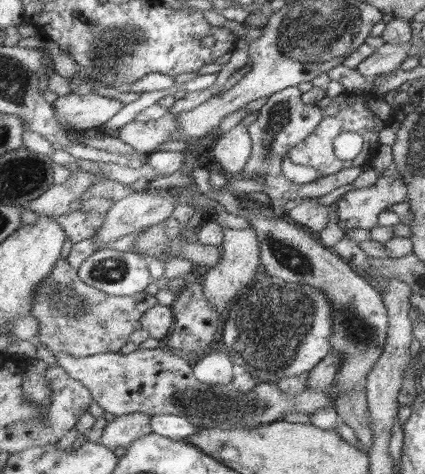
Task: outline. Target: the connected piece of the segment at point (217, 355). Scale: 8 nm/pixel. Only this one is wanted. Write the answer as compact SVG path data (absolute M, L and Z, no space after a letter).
M222 348L197 356L196 362L193 367L194 376L204 384L229 384L234 378L234 363Z

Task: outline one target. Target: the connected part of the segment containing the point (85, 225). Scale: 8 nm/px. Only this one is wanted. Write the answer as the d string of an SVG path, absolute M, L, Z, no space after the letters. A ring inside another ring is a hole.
M105 196L82 198L82 207L55 217L55 221L65 229L67 239L74 245L93 237L104 222L106 213L114 200Z

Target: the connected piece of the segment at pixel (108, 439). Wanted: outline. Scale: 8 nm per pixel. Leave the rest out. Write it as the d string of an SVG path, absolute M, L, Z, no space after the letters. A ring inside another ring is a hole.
M143 412L115 417L107 422L98 441L112 451L116 448L126 449L133 440L152 433L150 419L151 416Z

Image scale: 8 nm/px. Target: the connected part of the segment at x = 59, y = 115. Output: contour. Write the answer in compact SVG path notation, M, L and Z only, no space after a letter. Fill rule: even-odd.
M97 93L60 96L54 103L56 118L71 131L91 134L94 129L106 124L125 106L120 100L99 96Z

